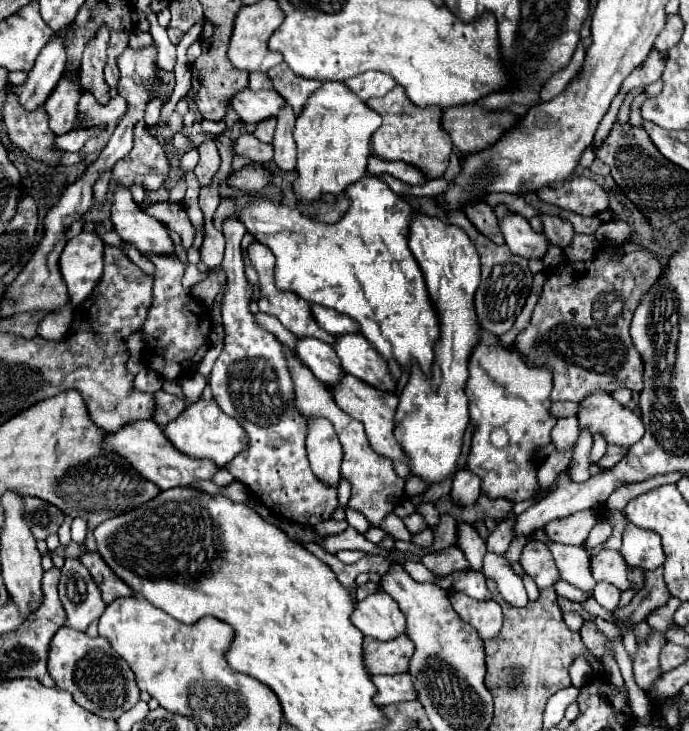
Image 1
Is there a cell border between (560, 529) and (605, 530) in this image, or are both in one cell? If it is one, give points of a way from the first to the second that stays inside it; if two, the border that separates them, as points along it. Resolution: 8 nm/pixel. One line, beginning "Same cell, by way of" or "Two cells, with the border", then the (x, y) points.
Two cells, with the border (583, 546), (592, 528), (598, 523), (598, 521), (601, 520), (601, 518)

